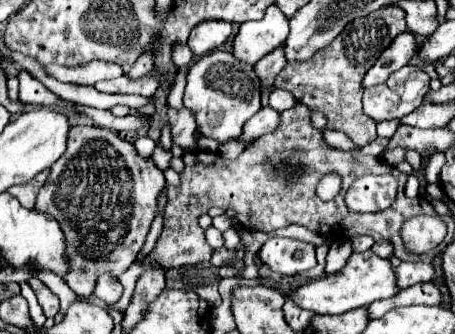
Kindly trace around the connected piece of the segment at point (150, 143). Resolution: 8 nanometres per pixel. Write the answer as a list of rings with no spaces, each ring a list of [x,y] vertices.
[[[140,137],[140,139],[136,139],[134,145],[136,145],[136,149],[138,149],[138,153],[142,157],[150,157],[152,151],[154,151],[154,147],[156,147],[156,141],[148,139],[148,137]]]

